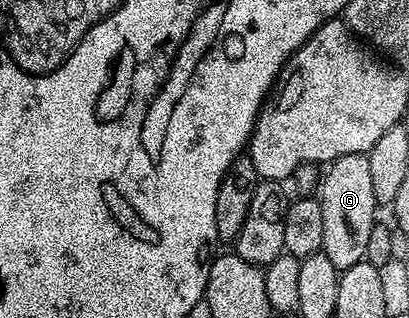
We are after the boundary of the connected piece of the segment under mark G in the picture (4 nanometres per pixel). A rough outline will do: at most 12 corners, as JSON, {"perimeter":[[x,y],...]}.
{"perimeter":[[368,154],[333,159],[316,192],[321,251],[341,273],[365,260],[380,204]]}

